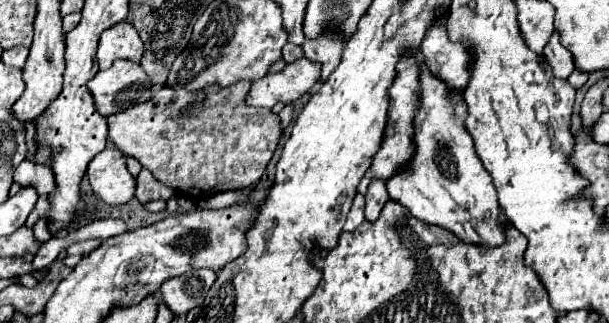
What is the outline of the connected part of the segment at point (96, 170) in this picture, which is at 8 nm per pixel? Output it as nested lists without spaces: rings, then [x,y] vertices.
[[[105,147],[89,163],[87,177],[95,195],[109,205],[127,203],[135,195],[135,179],[127,171],[125,157],[113,147]]]

